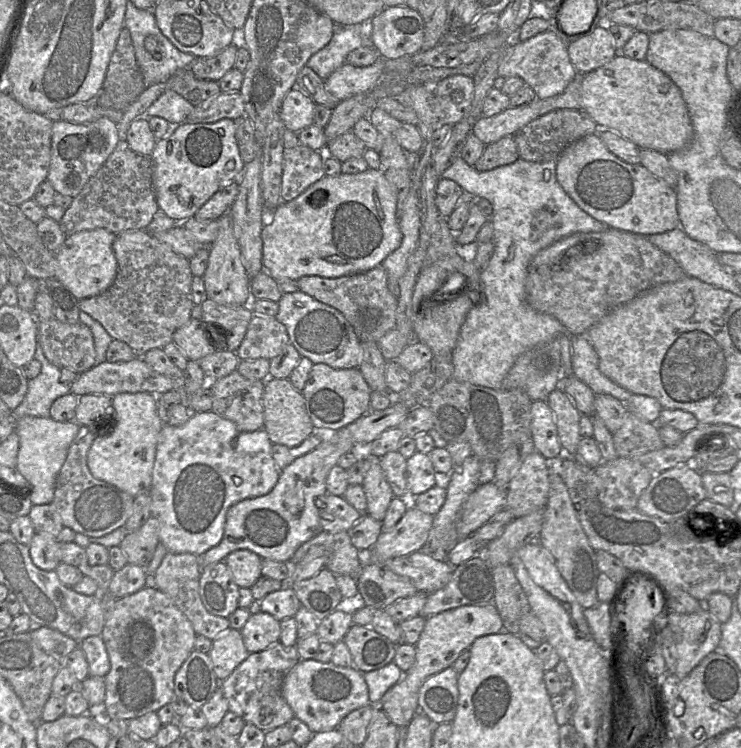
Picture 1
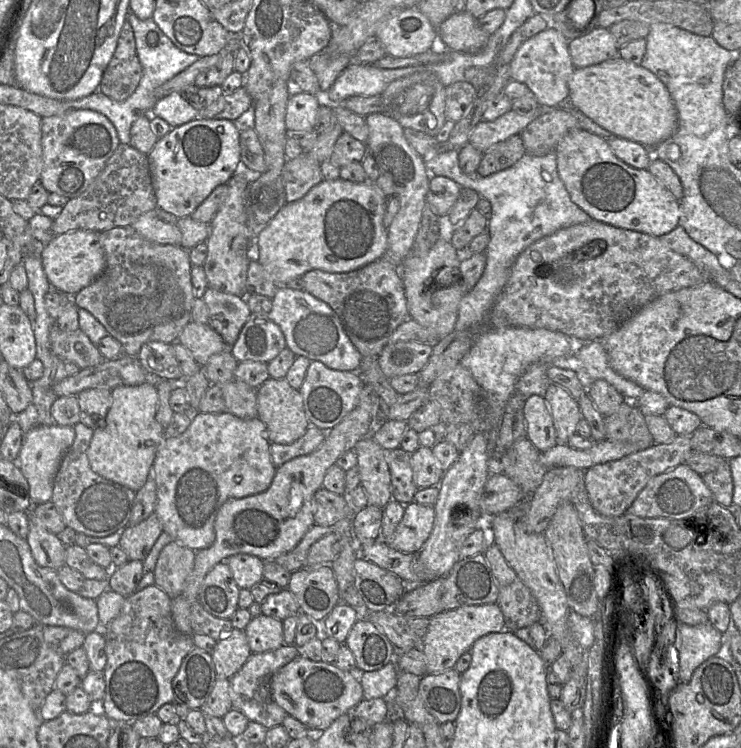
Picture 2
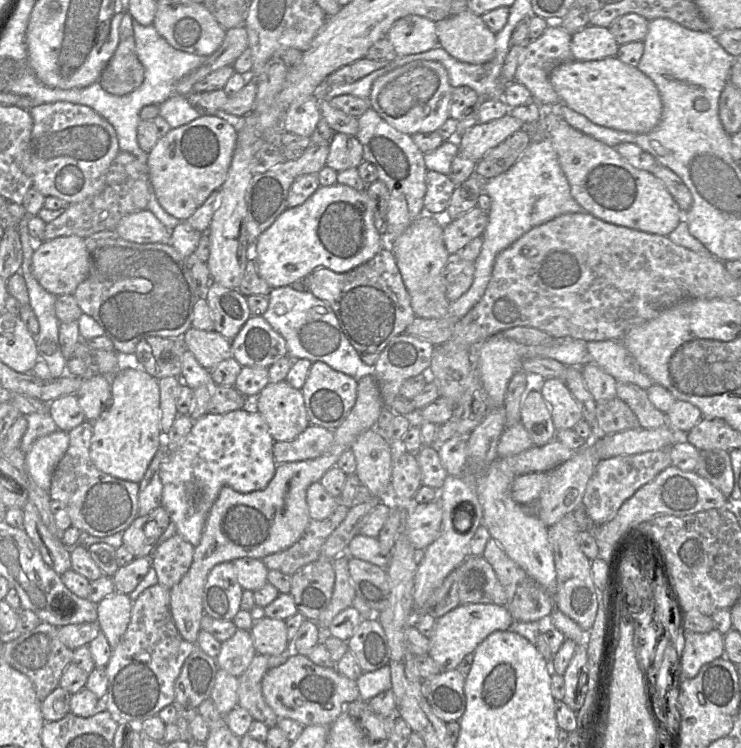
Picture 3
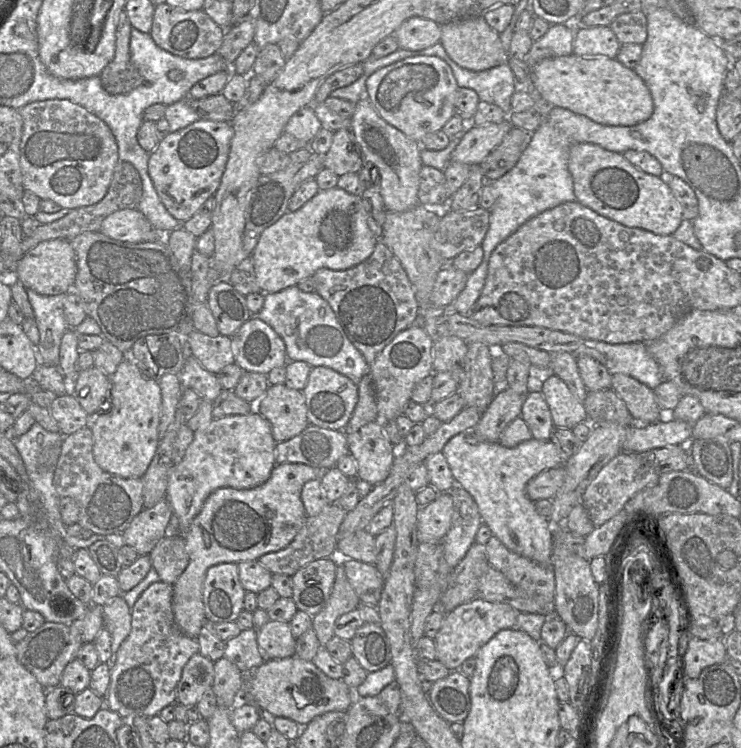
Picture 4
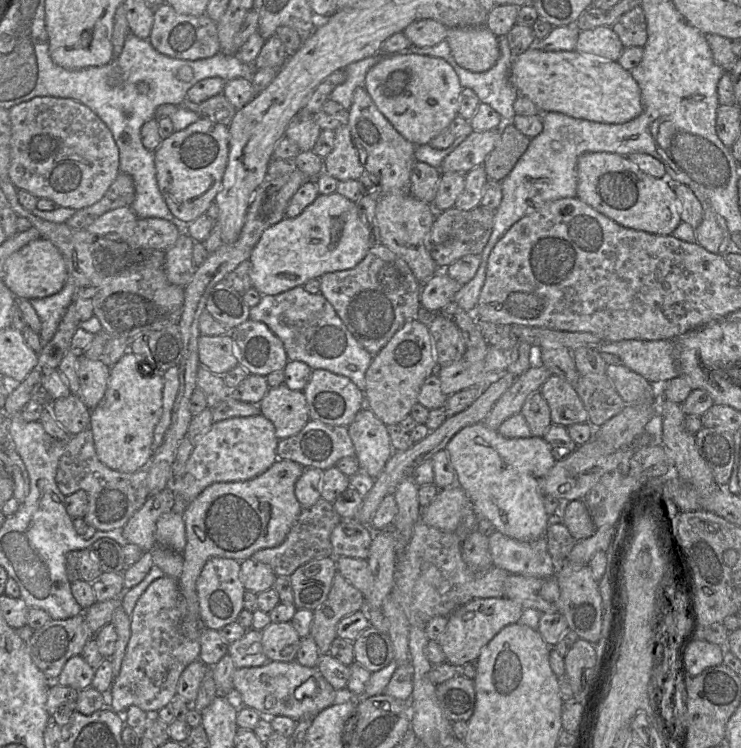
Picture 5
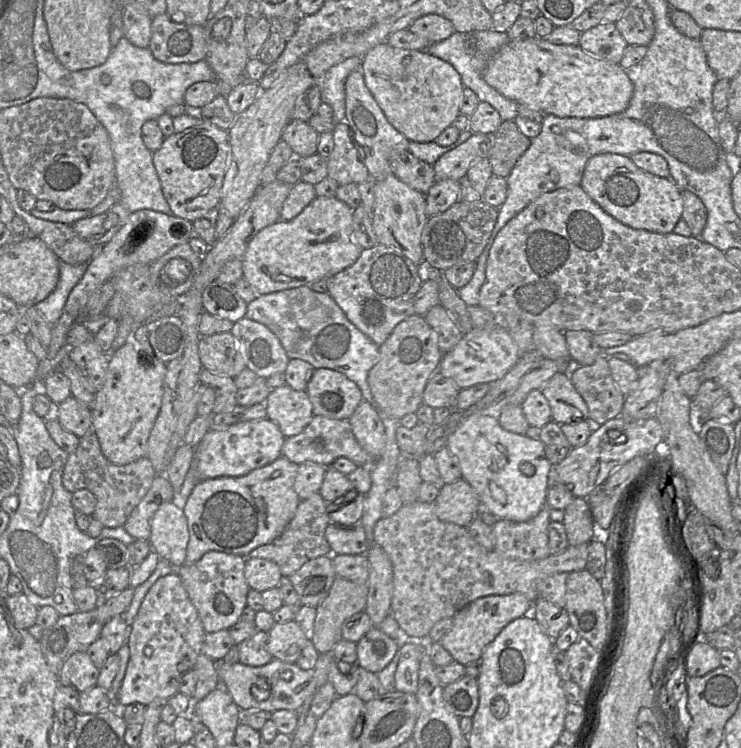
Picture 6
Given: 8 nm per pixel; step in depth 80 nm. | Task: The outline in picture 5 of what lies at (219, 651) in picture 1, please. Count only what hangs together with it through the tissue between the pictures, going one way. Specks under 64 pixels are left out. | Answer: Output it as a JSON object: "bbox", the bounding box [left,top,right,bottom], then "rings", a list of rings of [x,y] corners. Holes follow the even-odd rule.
{"bbox":[228,629,269,668],"rings":[[[248,629],[242,638],[228,645],[228,655],[236,668],[264,665],[269,660],[262,646],[262,631]]]}

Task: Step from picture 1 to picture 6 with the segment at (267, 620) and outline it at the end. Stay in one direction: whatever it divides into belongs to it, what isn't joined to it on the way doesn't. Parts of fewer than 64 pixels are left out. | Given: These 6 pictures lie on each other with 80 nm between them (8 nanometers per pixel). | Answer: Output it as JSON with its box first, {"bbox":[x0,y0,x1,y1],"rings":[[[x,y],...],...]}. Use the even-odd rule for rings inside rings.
{"bbox":[268,620,311,664],"rings":[[[295,620],[275,623],[271,630],[268,632],[268,651],[273,659],[277,659],[286,663],[293,664],[301,655],[303,649],[311,643],[310,633],[305,633]]]}

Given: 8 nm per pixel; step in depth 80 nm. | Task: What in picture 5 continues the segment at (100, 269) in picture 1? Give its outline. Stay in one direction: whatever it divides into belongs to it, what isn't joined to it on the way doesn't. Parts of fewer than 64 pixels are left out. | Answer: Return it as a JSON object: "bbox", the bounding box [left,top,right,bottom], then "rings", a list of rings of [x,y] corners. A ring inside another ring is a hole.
{"bbox":[2,238,68,299],"rings":[[[39,238],[29,242],[6,260],[2,281],[15,297],[41,299],[58,293],[68,281],[68,273],[58,248],[49,240]]]}

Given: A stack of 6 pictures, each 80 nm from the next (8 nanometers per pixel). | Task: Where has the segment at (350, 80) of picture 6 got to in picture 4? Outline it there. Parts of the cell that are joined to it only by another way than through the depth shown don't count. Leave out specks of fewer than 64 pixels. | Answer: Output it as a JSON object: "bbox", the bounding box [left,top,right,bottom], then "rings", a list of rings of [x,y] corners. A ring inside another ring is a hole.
{"bbox":[350,96,423,212],"rings":[[[366,96],[356,103],[350,120],[350,130],[361,148],[364,163],[371,164],[378,169],[380,193],[386,211],[405,212],[417,206],[419,204],[420,171],[423,166],[420,143],[387,123]]]}

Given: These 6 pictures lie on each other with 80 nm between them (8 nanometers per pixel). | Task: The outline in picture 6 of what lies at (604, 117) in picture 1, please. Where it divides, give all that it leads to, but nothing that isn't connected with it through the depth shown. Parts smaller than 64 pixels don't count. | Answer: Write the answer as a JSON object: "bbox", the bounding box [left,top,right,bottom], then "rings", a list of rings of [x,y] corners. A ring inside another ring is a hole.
{"bbox":[483,37,633,118],"rings":[[[534,37],[509,41],[488,61],[483,78],[519,105],[556,117],[601,118],[623,112],[633,95],[633,83],[620,64],[584,51],[579,45],[553,44]]]}

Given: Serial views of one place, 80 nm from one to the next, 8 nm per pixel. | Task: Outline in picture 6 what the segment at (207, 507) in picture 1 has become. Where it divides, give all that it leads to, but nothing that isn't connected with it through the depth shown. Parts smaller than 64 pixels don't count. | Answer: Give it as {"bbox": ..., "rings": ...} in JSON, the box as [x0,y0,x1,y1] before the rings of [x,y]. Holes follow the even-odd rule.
{"bbox":[194,418,285,481],"rings":[[[268,418],[239,422],[226,429],[211,428],[194,450],[194,464],[199,473],[199,481],[241,477],[271,464],[282,456],[285,439],[279,427]]]}

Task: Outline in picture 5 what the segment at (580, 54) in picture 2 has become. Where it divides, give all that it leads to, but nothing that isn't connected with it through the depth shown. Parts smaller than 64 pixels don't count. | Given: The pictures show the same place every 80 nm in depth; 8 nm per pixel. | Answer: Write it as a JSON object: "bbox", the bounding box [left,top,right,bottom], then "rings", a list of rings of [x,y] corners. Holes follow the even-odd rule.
{"bbox":[575,26,624,61],"rings":[[[599,26],[580,31],[575,50],[601,59],[618,61],[624,46],[611,26]]]}

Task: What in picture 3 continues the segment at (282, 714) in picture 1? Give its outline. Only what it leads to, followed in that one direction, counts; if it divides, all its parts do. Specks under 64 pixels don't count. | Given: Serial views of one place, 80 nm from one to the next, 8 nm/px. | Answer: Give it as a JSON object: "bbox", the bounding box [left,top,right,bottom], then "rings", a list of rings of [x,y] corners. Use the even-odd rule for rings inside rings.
{"bbox":[238,652,290,727],"rings":[[[290,652],[280,655],[256,654],[248,668],[238,676],[238,706],[249,711],[254,720],[266,724],[268,727],[276,726],[278,716],[267,705],[262,694],[262,679],[271,668],[283,664]]]}

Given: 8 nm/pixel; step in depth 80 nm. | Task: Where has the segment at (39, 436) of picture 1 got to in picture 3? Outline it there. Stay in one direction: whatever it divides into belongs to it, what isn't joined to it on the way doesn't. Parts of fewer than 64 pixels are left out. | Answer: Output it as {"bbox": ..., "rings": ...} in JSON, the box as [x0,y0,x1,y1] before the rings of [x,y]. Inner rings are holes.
{"bbox":[25,430,68,492],"rings":[[[57,430],[37,439],[25,454],[28,473],[42,490],[49,492],[53,472],[68,446],[68,432]]]}

